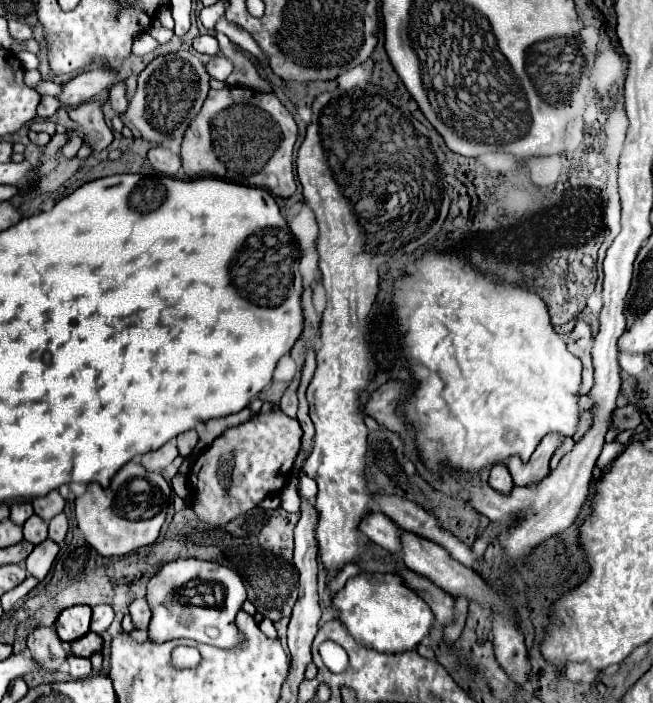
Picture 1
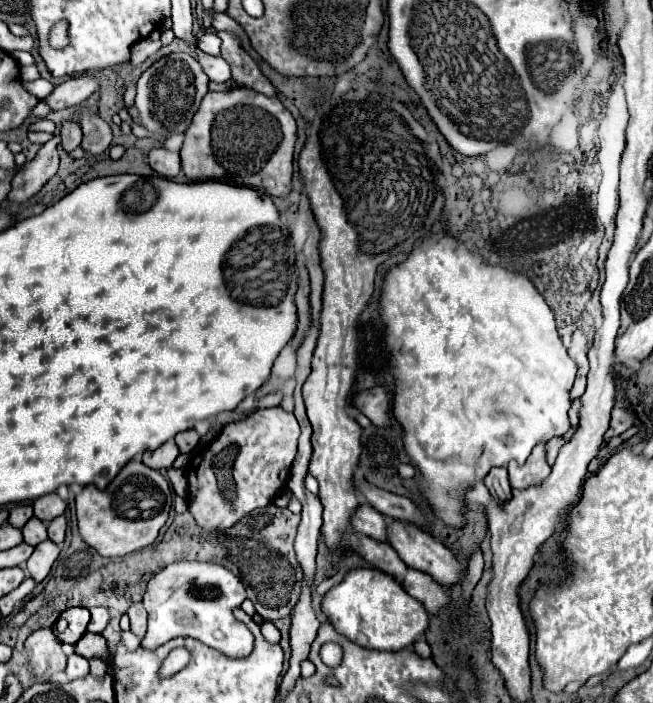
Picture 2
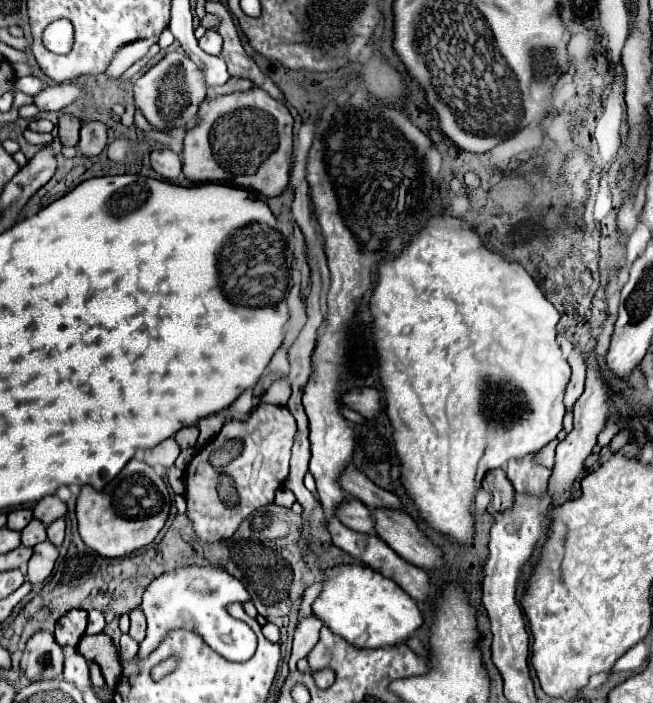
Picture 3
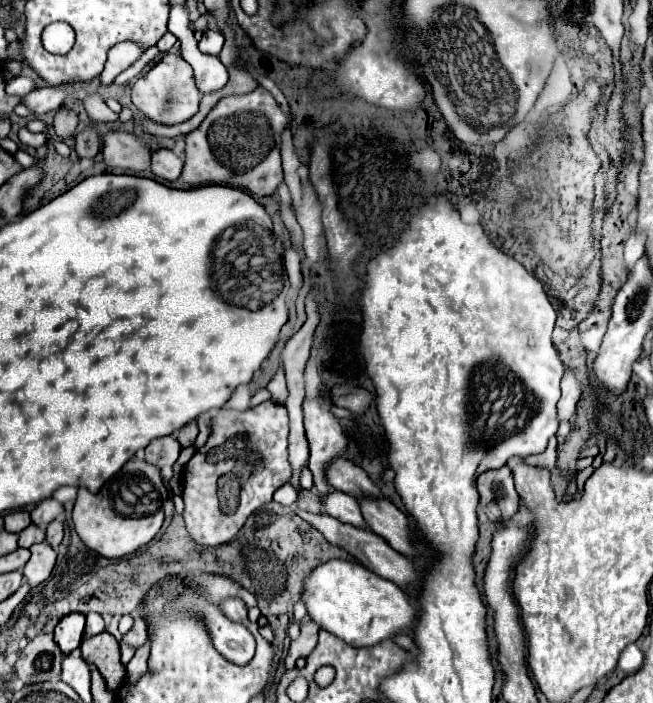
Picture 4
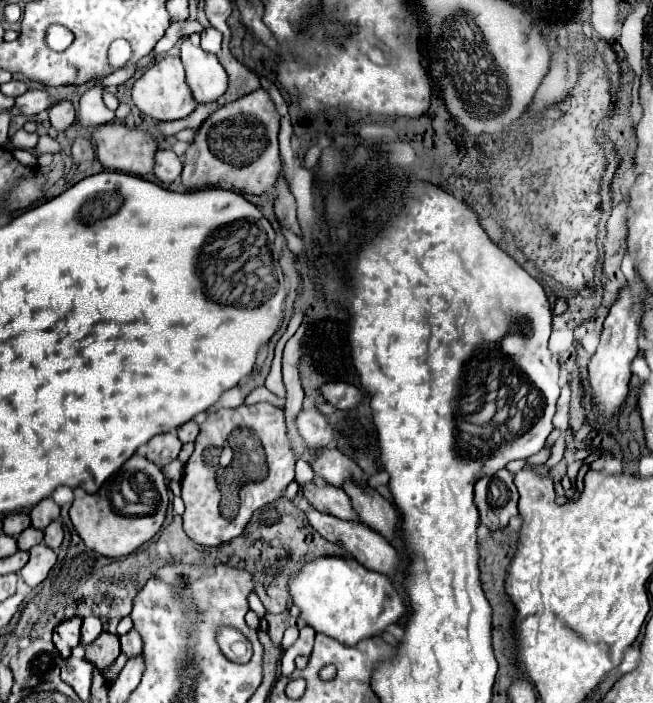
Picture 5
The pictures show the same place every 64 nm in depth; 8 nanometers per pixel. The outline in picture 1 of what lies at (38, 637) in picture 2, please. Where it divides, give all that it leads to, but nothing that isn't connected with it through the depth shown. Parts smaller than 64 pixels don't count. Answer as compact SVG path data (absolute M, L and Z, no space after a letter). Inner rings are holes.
M36 628L28 640L26 646L34 658L46 672L60 670L60 664L66 660L66 652L62 648L62 642L56 634L56 628Z

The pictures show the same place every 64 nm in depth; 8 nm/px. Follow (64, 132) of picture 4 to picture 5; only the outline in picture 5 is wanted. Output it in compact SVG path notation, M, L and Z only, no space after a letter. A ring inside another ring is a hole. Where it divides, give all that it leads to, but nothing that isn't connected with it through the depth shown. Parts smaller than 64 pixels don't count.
M60 100L60 102L56 102L48 110L48 118L50 118L50 124L52 124L54 130L64 132L64 130L68 130L74 124L76 110L74 110L74 106L72 106L70 100Z

